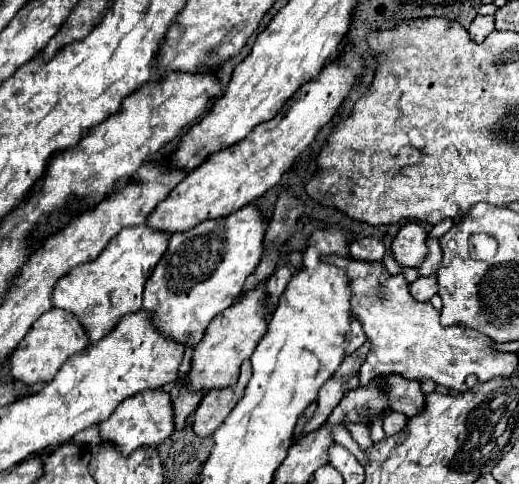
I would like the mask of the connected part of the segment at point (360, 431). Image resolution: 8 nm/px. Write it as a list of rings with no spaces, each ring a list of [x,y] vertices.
[[[347,423],[346,428],[362,450],[374,446],[375,443],[372,442],[369,429],[366,425]]]

